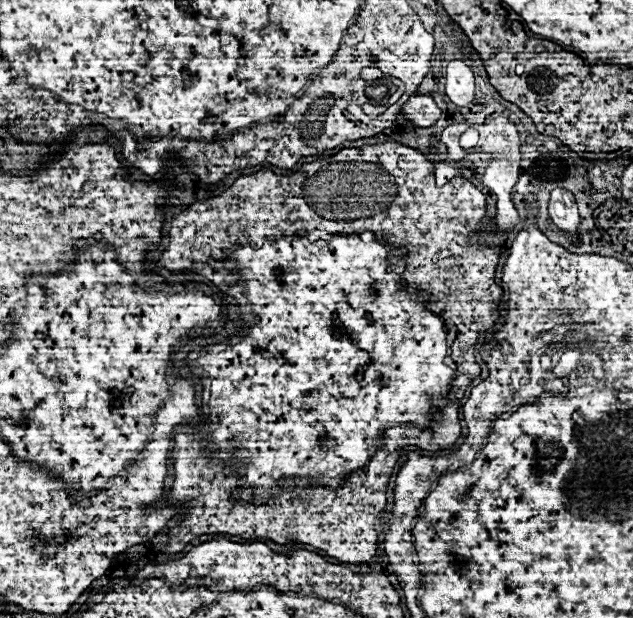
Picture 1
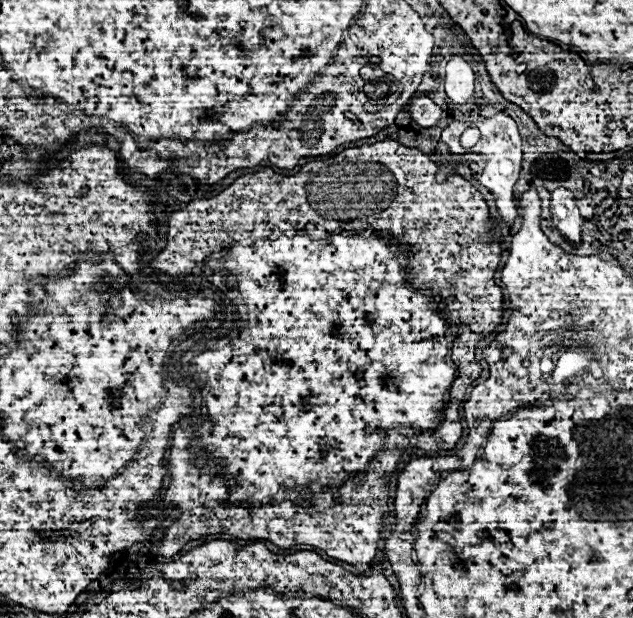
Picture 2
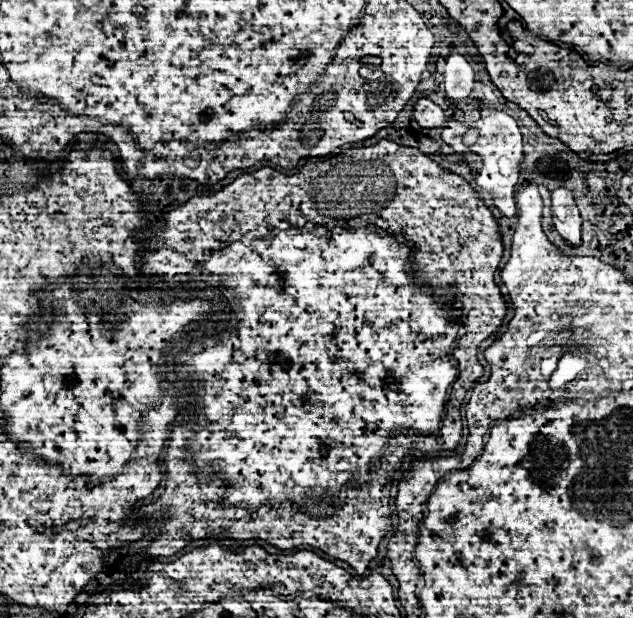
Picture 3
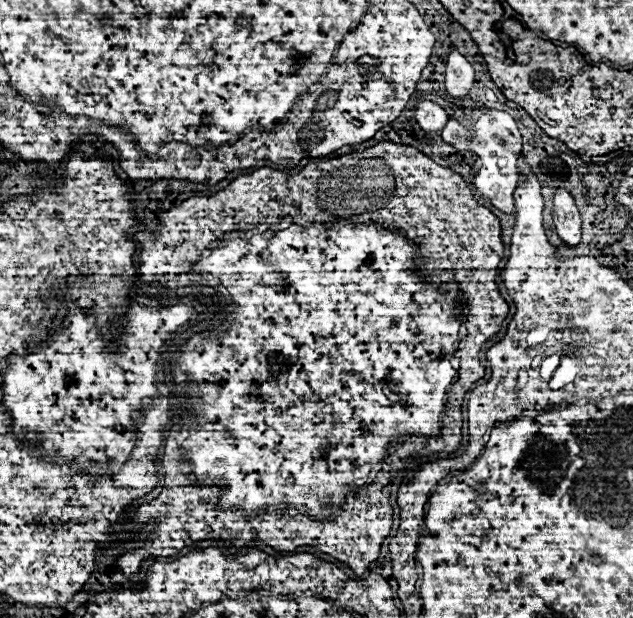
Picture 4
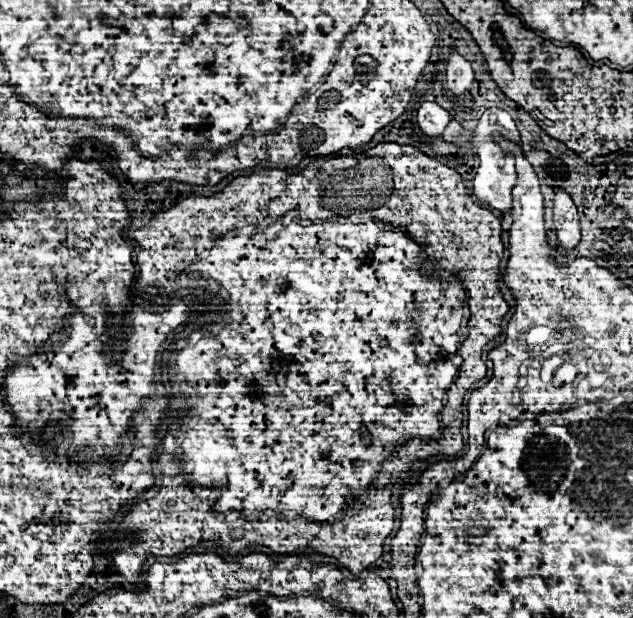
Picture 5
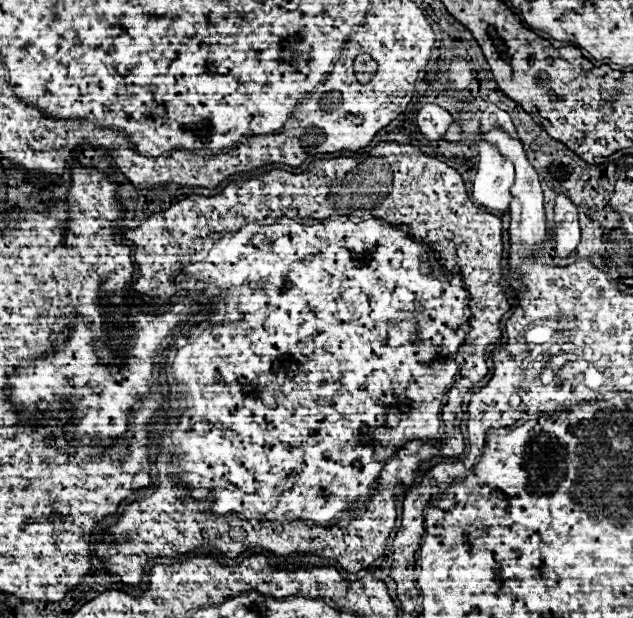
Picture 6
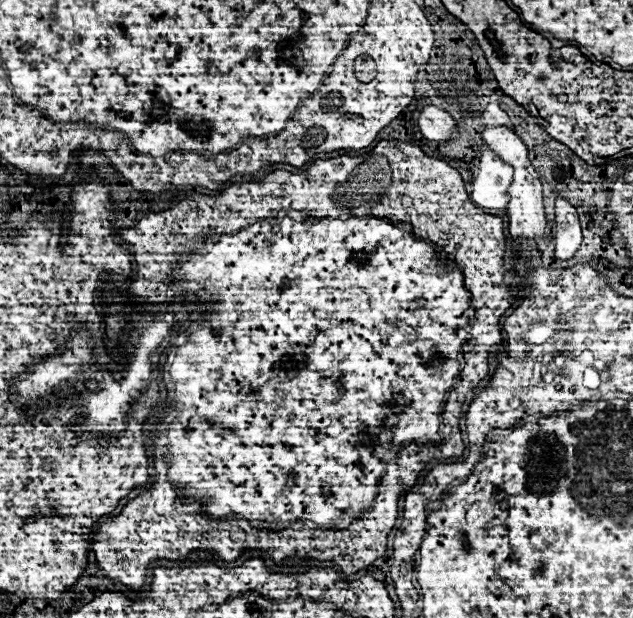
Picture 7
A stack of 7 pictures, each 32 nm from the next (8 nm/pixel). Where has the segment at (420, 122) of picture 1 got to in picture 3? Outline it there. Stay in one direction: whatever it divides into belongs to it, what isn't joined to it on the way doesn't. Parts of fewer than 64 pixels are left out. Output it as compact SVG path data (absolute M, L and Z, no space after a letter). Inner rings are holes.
M418 98L412 106L412 116L422 128L440 128L444 122L444 110L428 98Z

